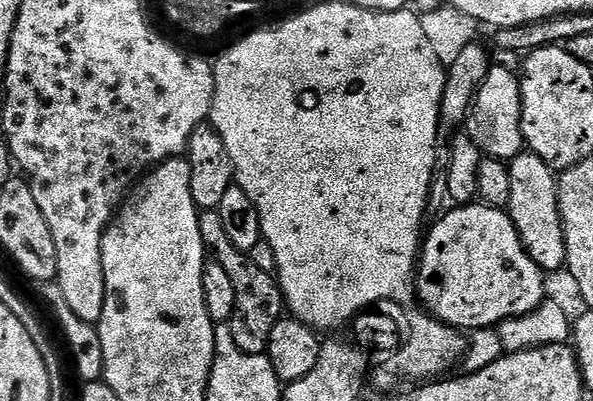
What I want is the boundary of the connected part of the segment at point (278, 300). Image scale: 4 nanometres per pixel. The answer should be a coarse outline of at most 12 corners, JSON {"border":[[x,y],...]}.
{"border":[[218,210],[199,216],[201,244],[221,264],[237,304],[237,348],[266,354],[285,314],[276,275],[237,248]]}

